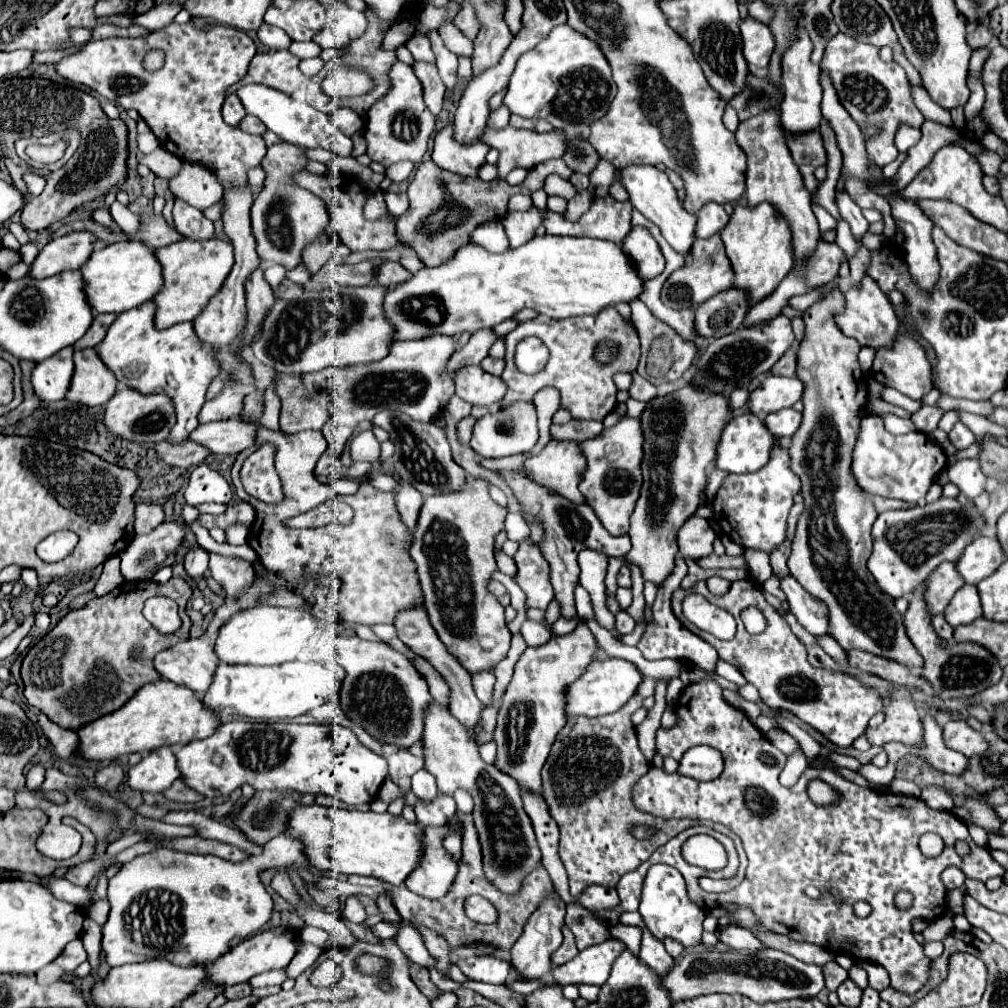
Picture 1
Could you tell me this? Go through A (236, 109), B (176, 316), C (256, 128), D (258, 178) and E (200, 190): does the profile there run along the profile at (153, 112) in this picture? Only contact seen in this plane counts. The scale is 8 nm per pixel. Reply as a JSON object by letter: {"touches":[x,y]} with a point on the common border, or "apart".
{"A":{"touches":[222,115]},"B":{"touches":[223,282]},"C":{"touches":[249,132]},"D":{"touches":[247,178]},"E":{"touches":[209,171]}}

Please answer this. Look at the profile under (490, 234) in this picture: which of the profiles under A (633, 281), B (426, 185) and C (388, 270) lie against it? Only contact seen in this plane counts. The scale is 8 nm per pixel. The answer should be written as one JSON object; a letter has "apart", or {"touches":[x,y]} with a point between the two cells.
{"A":{"touches":[488,249]},"B":{"touches":[478,226]},"C":"apart"}

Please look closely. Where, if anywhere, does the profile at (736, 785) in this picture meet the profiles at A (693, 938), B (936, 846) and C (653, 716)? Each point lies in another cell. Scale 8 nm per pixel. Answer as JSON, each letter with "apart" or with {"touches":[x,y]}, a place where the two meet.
{"A":{"touches":[678,872]},"B":{"touches":[923,852]},"C":{"touches":[655,738]}}

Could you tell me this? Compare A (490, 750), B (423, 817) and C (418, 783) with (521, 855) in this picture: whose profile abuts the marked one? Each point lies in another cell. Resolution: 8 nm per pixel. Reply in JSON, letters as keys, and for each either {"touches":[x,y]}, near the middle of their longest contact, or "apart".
{"A":{"touches":[482,758]},"B":{"touches":[444,793]},"C":{"touches":[434,777]}}

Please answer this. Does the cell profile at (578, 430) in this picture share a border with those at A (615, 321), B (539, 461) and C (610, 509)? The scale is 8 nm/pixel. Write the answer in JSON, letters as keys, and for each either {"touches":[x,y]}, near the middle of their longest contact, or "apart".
{"A":{"touches":[587,419]},"B":{"touches":[565,439]},"C":{"touches":[593,438]}}

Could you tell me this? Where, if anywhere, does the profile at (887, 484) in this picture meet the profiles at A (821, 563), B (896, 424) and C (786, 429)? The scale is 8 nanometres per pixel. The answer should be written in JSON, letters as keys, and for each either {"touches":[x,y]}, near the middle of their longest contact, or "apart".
{"A":{"touches":[852,458]},"B":{"touches":[891,432]},"C":"apart"}

